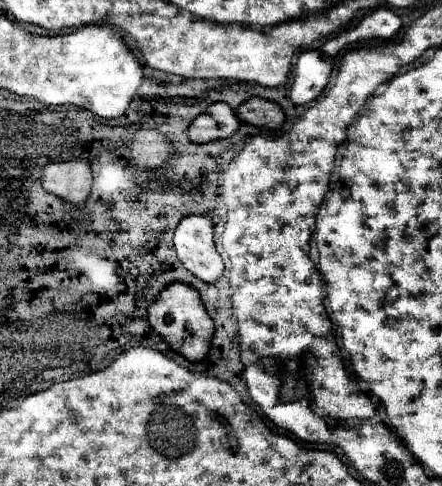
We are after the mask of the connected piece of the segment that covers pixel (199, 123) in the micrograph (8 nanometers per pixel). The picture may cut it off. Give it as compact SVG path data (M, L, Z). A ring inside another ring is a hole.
M214 103L206 113L198 115L190 127L188 137L192 143L210 143L216 139L230 137L240 127L238 117L226 103Z

